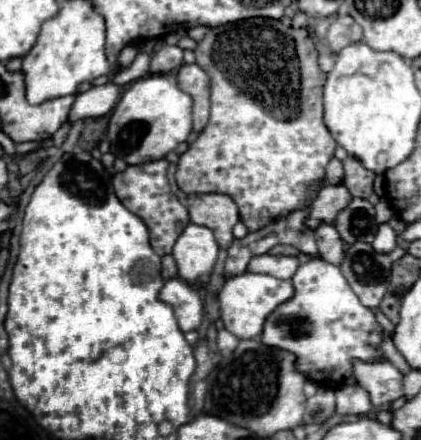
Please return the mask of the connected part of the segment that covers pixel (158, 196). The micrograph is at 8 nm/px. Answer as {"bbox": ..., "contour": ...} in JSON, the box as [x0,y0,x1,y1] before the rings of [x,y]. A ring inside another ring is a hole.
{"bbox":[112,159,188,257],"contour":[[[158,159],[138,167],[126,167],[122,173],[116,173],[112,177],[112,187],[116,191],[116,197],[122,201],[122,205],[126,205],[126,209],[142,217],[142,221],[146,221],[150,233],[150,247],[160,257],[172,253],[174,241],[182,235],[182,229],[186,229],[188,225],[188,211],[178,201],[178,197],[170,191],[166,169],[168,169],[168,161]]]}

